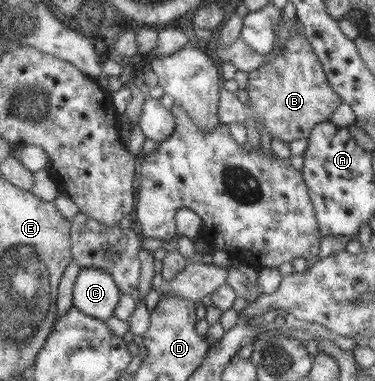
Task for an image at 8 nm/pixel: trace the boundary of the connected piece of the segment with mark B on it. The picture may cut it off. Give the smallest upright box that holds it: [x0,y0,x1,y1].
[216,35,343,143]

